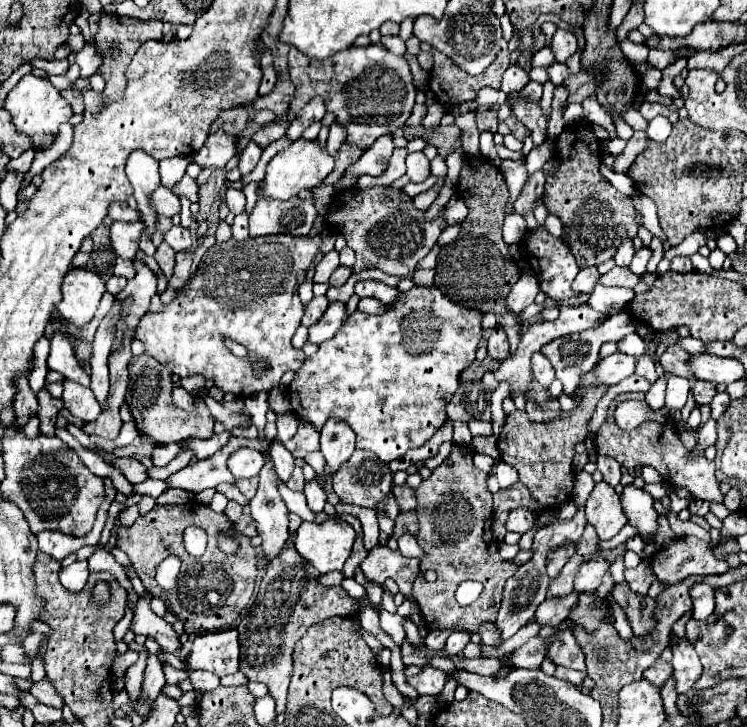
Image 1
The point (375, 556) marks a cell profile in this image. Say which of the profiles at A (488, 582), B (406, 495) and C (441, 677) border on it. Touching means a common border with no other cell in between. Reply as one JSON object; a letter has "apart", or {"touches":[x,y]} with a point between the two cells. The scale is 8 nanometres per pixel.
{"A":{"touches":[414,582]},"B":"apart","C":"apart"}

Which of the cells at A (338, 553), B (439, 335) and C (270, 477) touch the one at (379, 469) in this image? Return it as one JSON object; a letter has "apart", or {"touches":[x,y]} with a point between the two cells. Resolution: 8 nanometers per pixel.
{"A":"apart","B":{"touches":[374,453]},"C":"apart"}

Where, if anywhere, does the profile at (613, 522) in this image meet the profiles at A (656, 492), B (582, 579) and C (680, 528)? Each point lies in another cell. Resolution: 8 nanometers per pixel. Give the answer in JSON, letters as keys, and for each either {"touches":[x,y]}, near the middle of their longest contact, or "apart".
{"A":"apart","B":"apart","C":"apart"}

